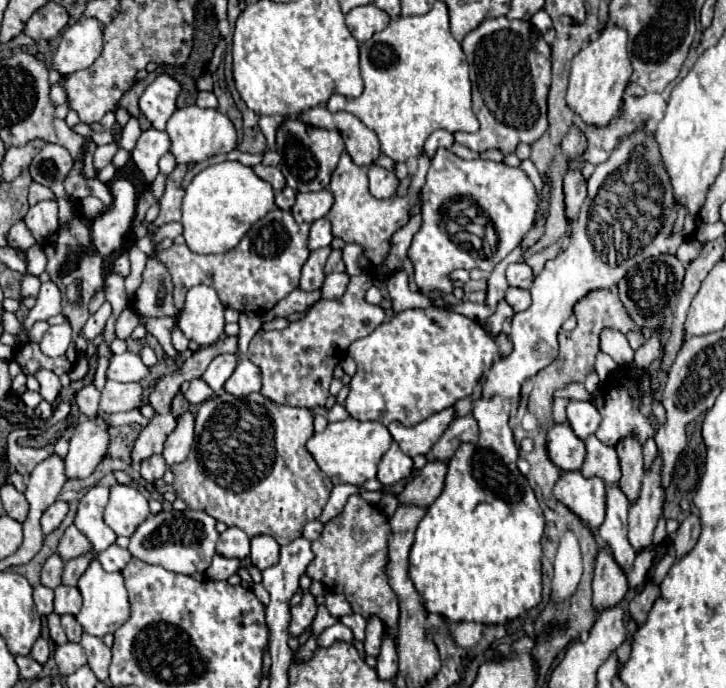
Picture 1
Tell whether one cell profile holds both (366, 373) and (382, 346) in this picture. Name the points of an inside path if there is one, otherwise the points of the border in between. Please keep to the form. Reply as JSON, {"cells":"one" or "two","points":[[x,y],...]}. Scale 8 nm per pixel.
{"cells":"one","points":[[368,346]]}

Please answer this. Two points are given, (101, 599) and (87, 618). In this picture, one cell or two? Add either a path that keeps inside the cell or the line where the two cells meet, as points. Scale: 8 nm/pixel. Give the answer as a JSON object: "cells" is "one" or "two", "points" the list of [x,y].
{"cells":"one","points":[[93,609]]}

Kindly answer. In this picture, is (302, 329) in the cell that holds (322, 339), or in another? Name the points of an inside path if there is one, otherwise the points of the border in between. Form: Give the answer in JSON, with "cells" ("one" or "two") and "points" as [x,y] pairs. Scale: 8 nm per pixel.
{"cells":"one","points":[[320,340]]}

